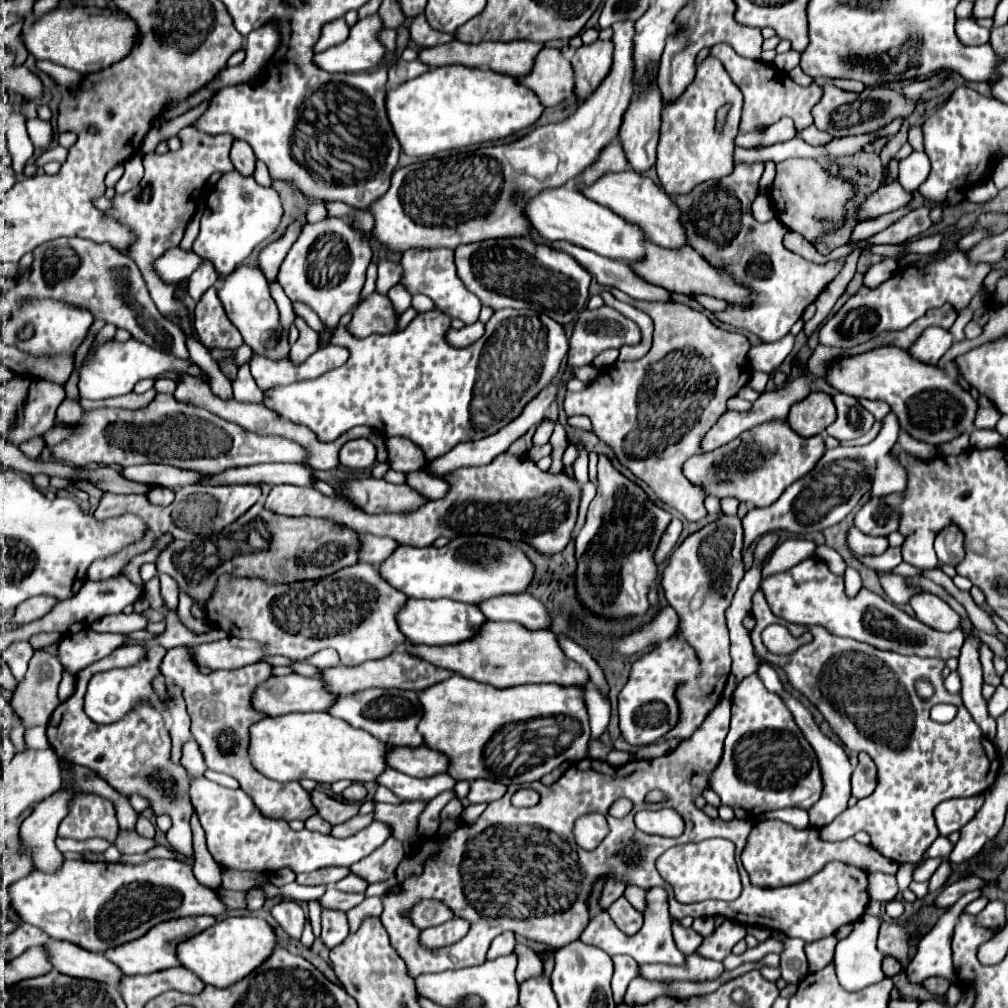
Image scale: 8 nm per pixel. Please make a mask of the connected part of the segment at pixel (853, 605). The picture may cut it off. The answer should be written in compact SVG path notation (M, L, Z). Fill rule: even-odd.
M816 556L802 560L786 572L768 576L762 582L762 592L770 610L786 622L800 626L822 626L834 636L854 638L878 650L892 650L908 656L936 656L948 660L960 654L964 642L964 634L960 628L952 634L940 634L924 626L916 618L908 616L906 612L898 610L892 602L886 602L868 588L862 588L854 598L846 596L842 576L832 574L826 562L818 560Z

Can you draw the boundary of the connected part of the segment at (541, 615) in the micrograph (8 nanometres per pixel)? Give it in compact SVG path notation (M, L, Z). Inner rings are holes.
M532 594L500 596L480 604L480 610L496 622L518 622L528 630L548 630L552 626L550 610Z

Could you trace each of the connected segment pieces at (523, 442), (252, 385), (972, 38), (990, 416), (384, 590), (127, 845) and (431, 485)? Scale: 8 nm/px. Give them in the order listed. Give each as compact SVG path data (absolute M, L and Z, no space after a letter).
M534 424L524 436L520 436L516 442L512 442L512 446L506 450L506 454L510 454L510 456L524 456L530 448L532 448L532 436L534 436L534 432L536 432L536 428L538 428L538 424Z
M250 360L246 364L242 364L242 368L238 370L238 378L232 382L234 388L234 396L236 400L244 400L244 402L258 402L260 400L260 390L250 374Z
M960 18L956 20L956 36L966 46L978 46L990 40L990 30L978 26L972 18Z
M980 408L980 414L976 416L976 428L994 428L1000 420L1000 412L996 408Z
M358 562L320 580L294 582L284 586L266 584L256 578L234 578L234 576L222 578L216 594L212 596L212 600L208 600L206 610L208 610L208 620L216 628L222 628L224 632L228 632L228 636L264 642L270 656L280 654L292 660L306 660L308 656L316 654L322 648L334 648L338 650L344 666L358 666L366 660L386 658L406 642L396 622L396 614L404 608L406 600L408 596L390 586L380 576L380 570L376 566Z
M120 830L120 838L116 842L118 850L122 854L146 854L148 850L156 848L156 840L148 840L148 838L142 838L140 834L136 832L122 832Z
M422 470L418 472L408 472L408 486L412 486L414 490L422 492L426 498L430 500L438 500L438 498L444 498L444 494L448 494L450 486L446 480L442 478L432 478L428 474L424 474Z

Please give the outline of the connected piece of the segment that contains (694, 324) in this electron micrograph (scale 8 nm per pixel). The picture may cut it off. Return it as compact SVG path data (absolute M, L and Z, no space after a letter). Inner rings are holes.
M616 288L610 290L610 292L614 294L614 298L618 298L618 300L622 300L622 302L626 302L626 304L630 304L630 306L634 306L634 308L646 312L646 314L654 320L654 340L652 340L652 348L650 348L650 352L648 352L644 358L640 358L640 360L636 360L636 362L616 362L614 366L604 368L602 374L600 374L600 378L594 380L594 382L590 384L590 388L586 388L586 390L582 390L582 392L568 392L566 398L564 398L564 410L566 410L568 416L574 416L574 414L586 414L586 416L590 416L594 434L596 434L600 440L604 440L604 442L616 452L618 460L620 460L634 476L638 476L640 480L644 480L644 482L656 492L656 496L658 496L664 504L676 508L686 520L696 522L696 520L700 520L702 516L706 516L706 508L704 508L706 490L704 490L700 484L692 484L692 482L684 476L682 466L684 466L684 462L686 462L688 458L692 458L692 456L696 456L696 454L704 454L704 450L702 450L702 438L704 438L706 432L716 424L716 420L726 412L726 402L728 402L728 398L736 396L738 390L744 388L744 386L748 384L748 380L750 380L748 352L750 352L752 344L750 344L750 340L748 340L744 334L732 332L732 330L724 330L724 328L716 326L706 314L702 314L702 312L698 312L698 310L694 310L694 308L690 308L690 306L686 306L686 304L678 304L678 302L642 302L642 300L630 298L628 294L624 294L624 292L616 290Z

